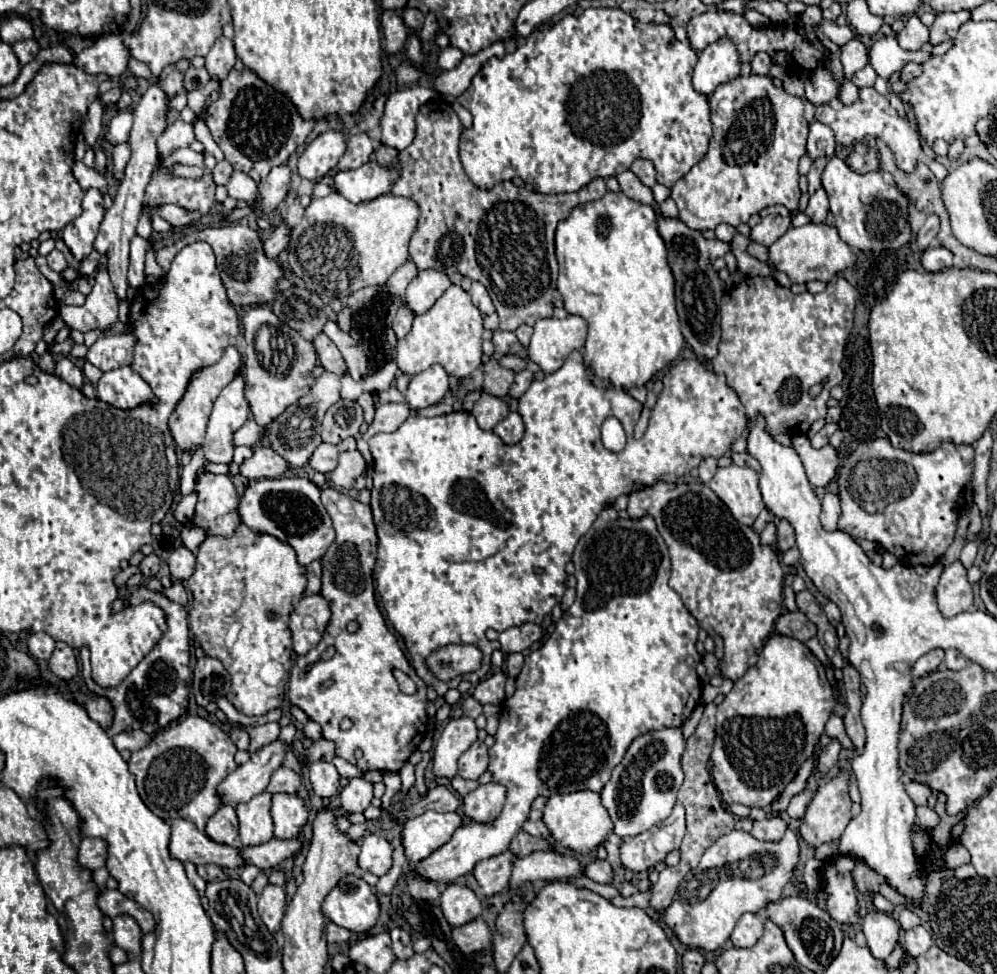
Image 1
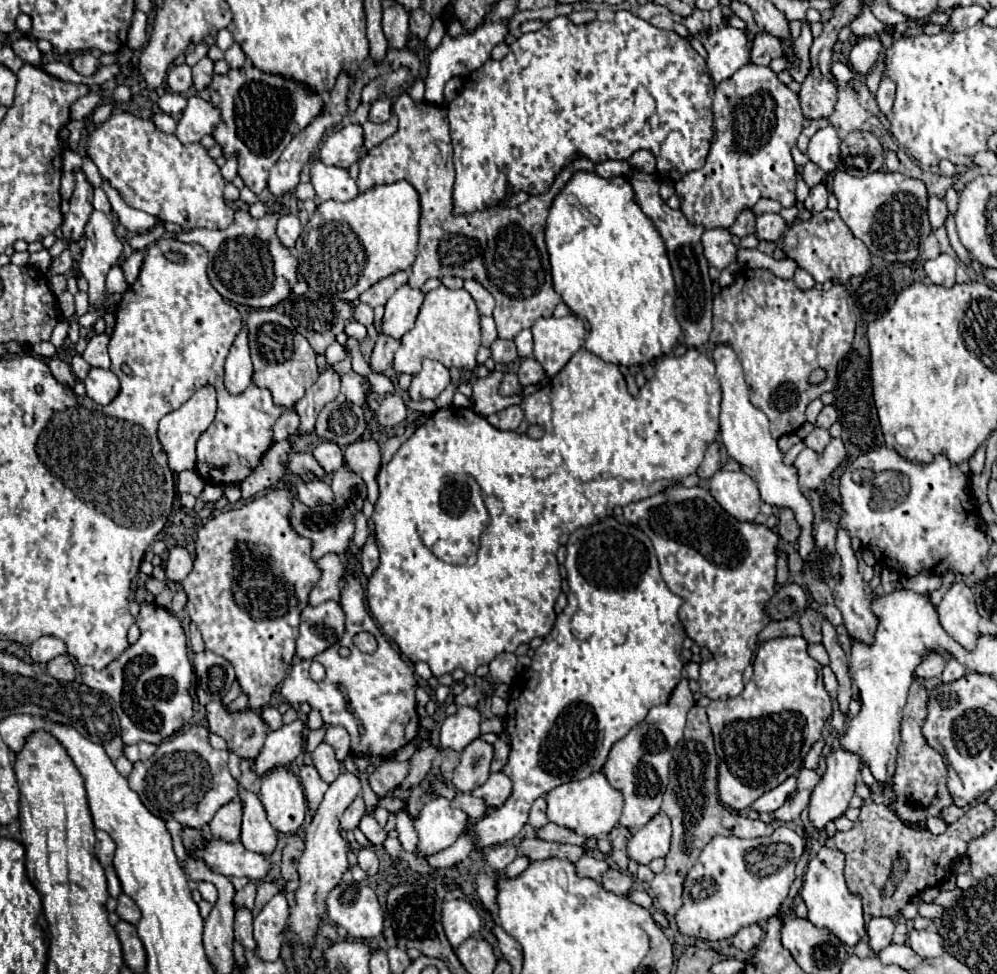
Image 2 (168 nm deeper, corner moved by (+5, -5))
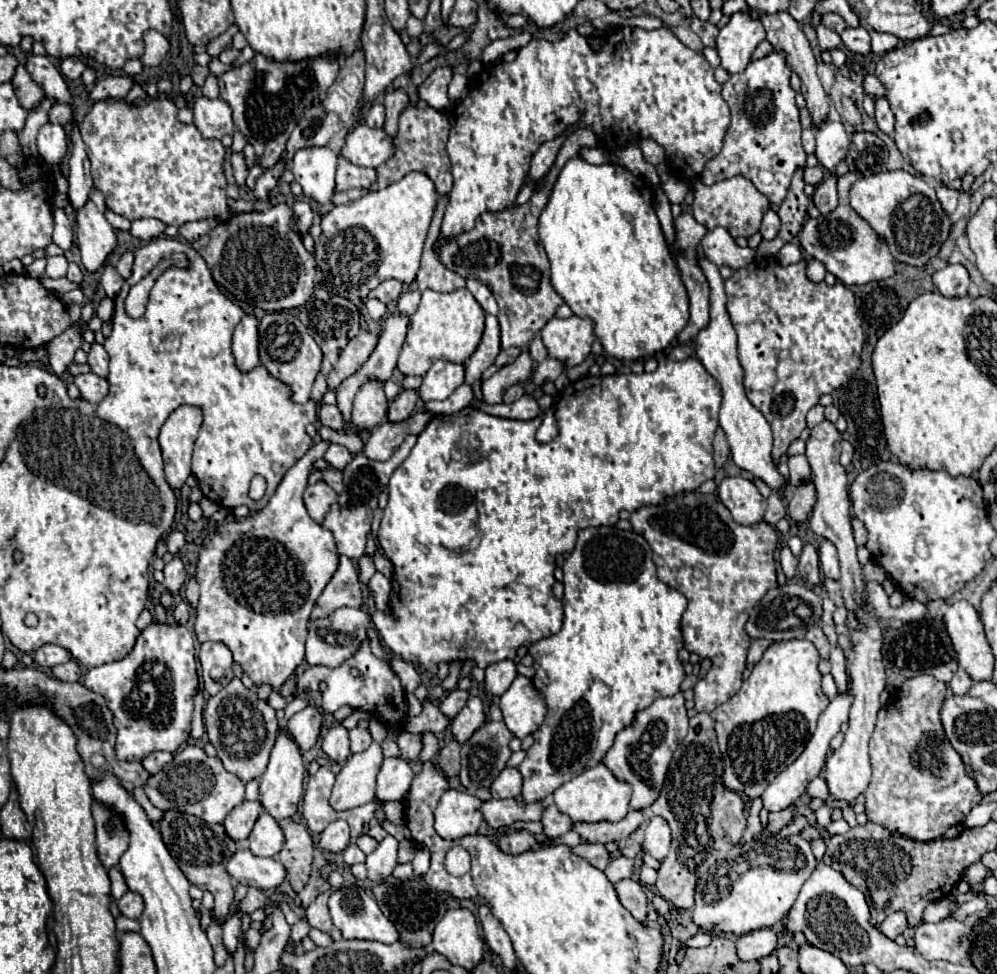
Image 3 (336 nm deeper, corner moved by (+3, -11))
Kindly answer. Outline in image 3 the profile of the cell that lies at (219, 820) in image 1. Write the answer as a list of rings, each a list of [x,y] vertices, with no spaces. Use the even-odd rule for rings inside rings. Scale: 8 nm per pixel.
[[[244,801],[242,805],[234,807],[226,821],[224,821],[224,827],[226,827],[226,833],[234,839],[234,841],[240,841],[240,839],[246,839],[258,819],[258,815],[262,813],[262,803],[260,801]]]

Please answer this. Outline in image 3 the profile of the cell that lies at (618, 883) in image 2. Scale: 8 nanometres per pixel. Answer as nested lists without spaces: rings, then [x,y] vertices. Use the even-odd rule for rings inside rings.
[[[622,879],[614,883],[616,893],[620,897],[620,903],[640,921],[646,923],[646,909],[648,909],[648,897],[642,889],[642,885],[634,879]]]

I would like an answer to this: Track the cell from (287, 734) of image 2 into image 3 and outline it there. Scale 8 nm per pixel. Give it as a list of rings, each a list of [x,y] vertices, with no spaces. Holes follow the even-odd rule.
[[[308,705],[306,709],[298,711],[292,719],[288,719],[286,729],[302,751],[308,751],[316,745],[320,729],[322,729],[322,719],[324,717],[322,717],[320,709],[314,705]]]

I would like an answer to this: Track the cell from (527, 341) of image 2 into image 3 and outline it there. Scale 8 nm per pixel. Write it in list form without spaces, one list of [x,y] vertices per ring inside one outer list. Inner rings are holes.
[[[534,337],[534,339],[532,339],[532,343],[530,343],[528,347],[530,347],[532,359],[534,359],[536,363],[540,363],[540,361],[544,361],[544,359],[548,357],[548,351],[546,351],[546,347],[544,347],[544,343],[542,343],[542,339],[540,339],[540,337]]]

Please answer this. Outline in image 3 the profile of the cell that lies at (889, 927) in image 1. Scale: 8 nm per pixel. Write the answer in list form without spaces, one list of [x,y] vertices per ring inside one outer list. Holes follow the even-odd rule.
[[[894,911],[892,915],[888,915],[886,921],[880,925],[880,931],[882,931],[888,939],[896,939],[900,933],[908,931],[906,913],[904,913],[904,911]]]

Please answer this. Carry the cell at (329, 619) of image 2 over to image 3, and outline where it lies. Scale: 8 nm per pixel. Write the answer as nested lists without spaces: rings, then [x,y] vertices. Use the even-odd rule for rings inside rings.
[[[342,607],[320,621],[310,621],[308,639],[306,639],[306,661],[310,665],[324,665],[324,667],[342,665],[342,661],[350,659],[366,641],[368,627],[370,627],[368,613],[364,613],[362,609],[350,609],[350,607]]]

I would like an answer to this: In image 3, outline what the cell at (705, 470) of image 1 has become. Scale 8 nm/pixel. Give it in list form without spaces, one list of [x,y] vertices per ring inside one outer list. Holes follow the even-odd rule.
[[[718,427],[716,437],[714,437],[714,461],[716,461],[718,469],[726,463],[728,455],[730,455],[730,445],[726,441],[726,433],[722,431],[722,427]]]

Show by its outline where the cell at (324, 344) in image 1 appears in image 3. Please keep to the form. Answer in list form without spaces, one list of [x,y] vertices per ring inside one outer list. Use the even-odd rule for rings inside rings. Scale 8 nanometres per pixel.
[[[370,381],[354,397],[352,423],[358,427],[358,431],[376,427],[382,421],[386,421],[386,411],[388,411],[388,401],[382,383]]]

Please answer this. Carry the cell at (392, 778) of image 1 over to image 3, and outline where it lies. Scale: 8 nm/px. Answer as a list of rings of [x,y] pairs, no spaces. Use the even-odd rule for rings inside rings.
[[[387,835],[378,847],[366,857],[366,869],[368,869],[368,879],[378,883],[386,877],[392,875],[394,867],[398,865],[398,841],[391,835]]]

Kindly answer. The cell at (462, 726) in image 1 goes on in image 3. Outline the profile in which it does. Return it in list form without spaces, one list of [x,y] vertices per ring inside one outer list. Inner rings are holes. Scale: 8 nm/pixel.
[[[472,695],[470,701],[466,701],[466,705],[462,707],[462,711],[452,719],[452,733],[456,741],[464,743],[482,725],[482,721],[486,721],[486,715],[482,715],[482,711],[482,701]]]

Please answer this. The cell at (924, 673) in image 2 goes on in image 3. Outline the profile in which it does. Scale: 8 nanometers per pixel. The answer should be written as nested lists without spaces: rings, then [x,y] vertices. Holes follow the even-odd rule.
[[[924,617],[920,621],[908,623],[900,629],[888,629],[884,633],[884,643],[882,643],[882,657],[884,657],[884,665],[886,671],[892,671],[892,665],[898,667],[898,673],[902,677],[914,677],[914,675],[934,675],[938,681],[948,683],[956,669],[956,655],[952,649],[952,641],[946,633],[944,621],[940,619],[932,619],[932,617]]]

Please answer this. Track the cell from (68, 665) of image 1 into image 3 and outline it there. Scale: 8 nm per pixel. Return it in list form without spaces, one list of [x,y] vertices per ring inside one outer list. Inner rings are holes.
[[[70,659],[68,663],[52,667],[52,673],[60,681],[80,681],[82,679],[82,669],[80,669],[80,665],[74,659]]]

